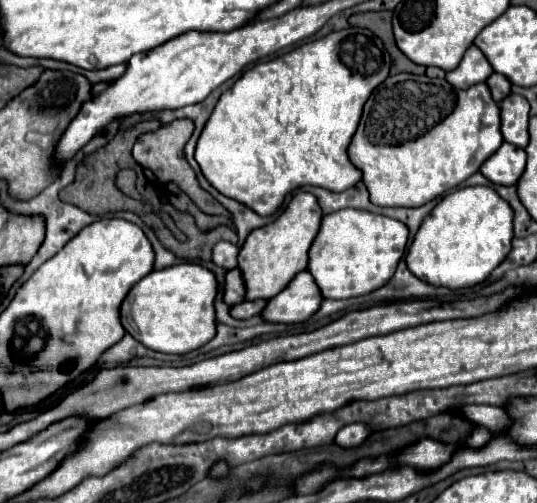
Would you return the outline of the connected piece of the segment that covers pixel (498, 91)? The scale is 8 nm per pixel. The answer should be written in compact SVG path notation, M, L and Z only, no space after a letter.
M492 74L488 80L486 80L486 84L488 84L488 88L490 88L490 92L492 92L492 98L496 100L496 102L502 102L508 94L510 94L510 82L508 82L508 78L506 76L502 76L502 74Z

